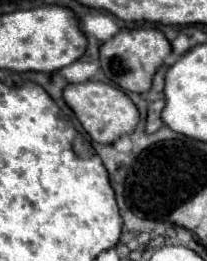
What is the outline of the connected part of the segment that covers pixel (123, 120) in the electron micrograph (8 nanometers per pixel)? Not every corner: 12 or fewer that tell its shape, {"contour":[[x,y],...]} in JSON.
{"contour":[[103,81],[71,83],[63,101],[97,143],[129,135],[139,111]]}

